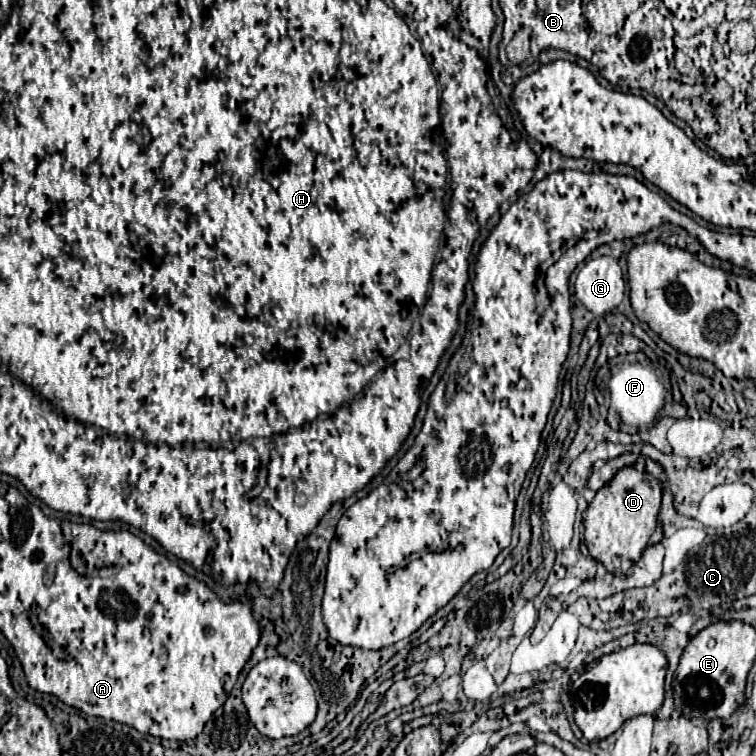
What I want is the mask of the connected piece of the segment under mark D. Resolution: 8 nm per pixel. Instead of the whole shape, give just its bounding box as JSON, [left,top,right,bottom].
[583,467,661,575]

